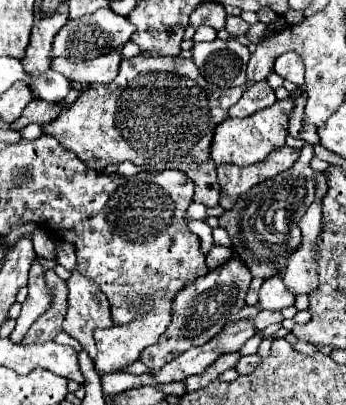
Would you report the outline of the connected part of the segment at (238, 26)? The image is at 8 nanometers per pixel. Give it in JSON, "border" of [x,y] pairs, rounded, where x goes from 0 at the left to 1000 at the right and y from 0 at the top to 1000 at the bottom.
{"border":[[[659,40],[659,44],[653,44],[653,74],[659,74],[671,89],[694,89],[694,84],[711,84],[717,59],[711,59],[694,40]]]}

